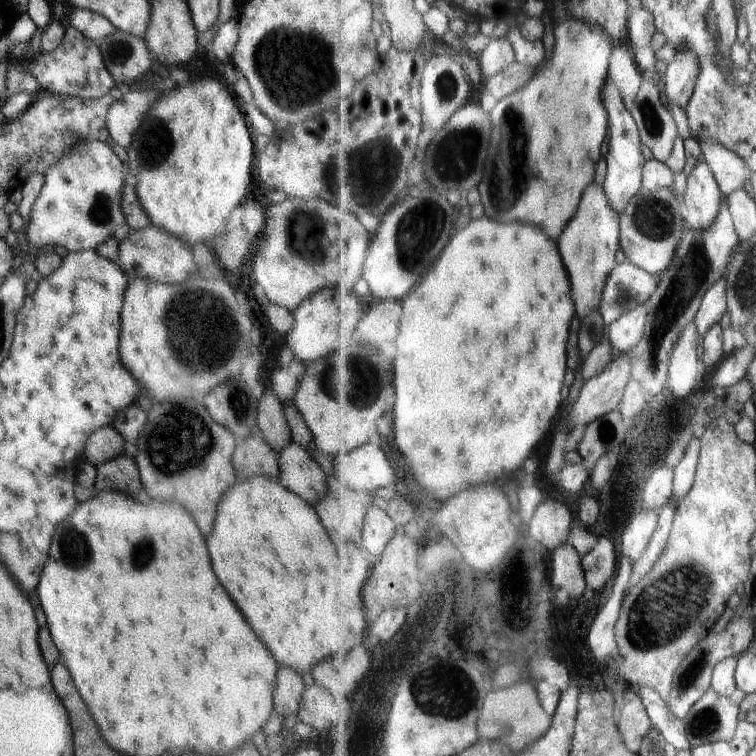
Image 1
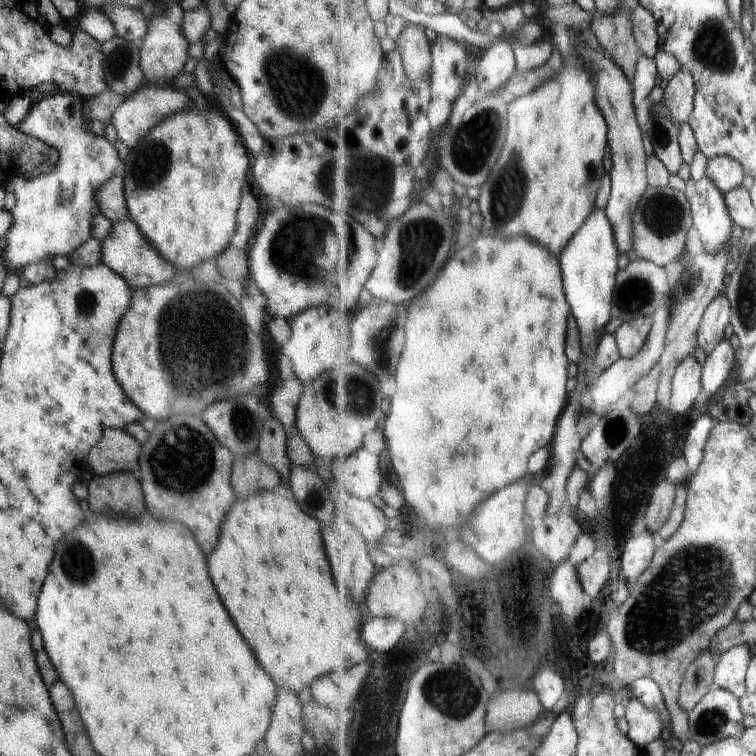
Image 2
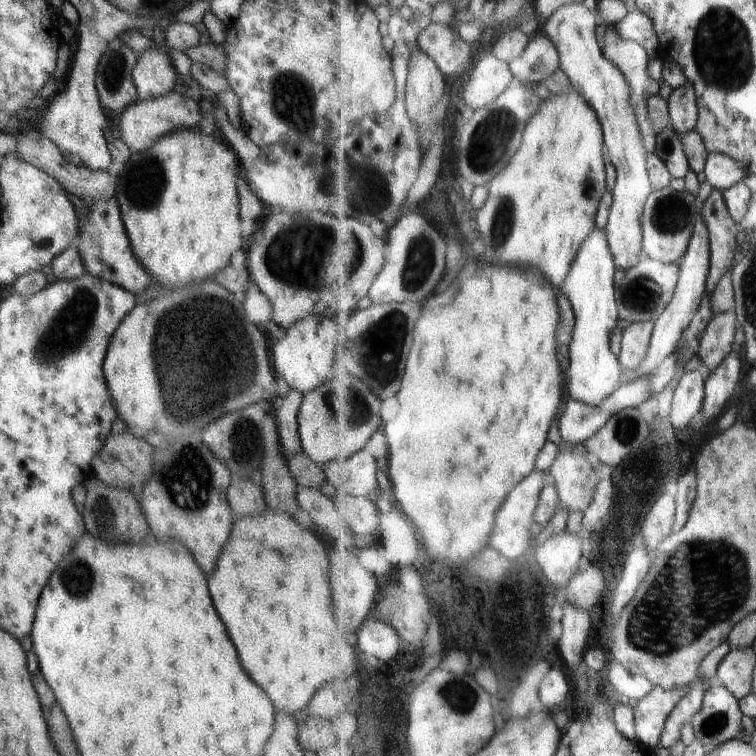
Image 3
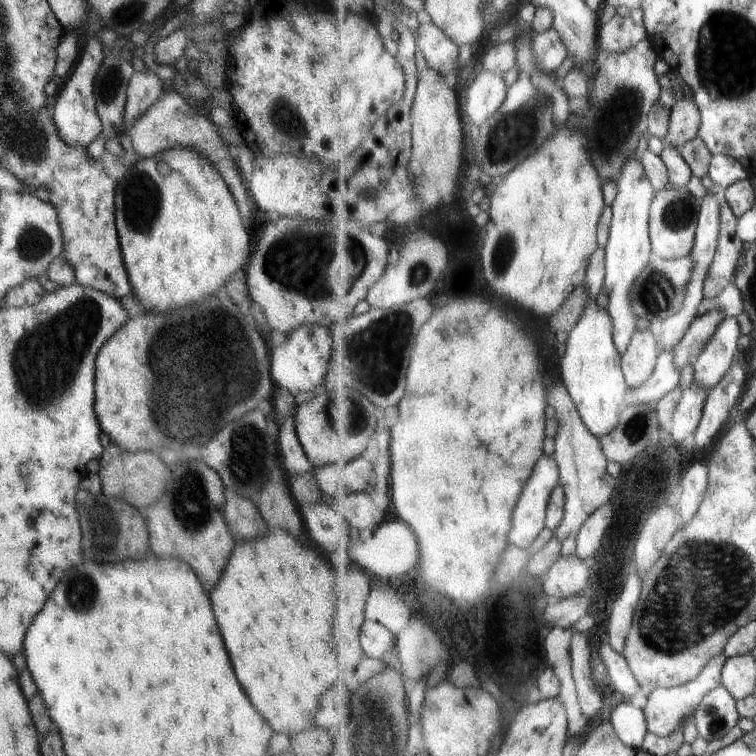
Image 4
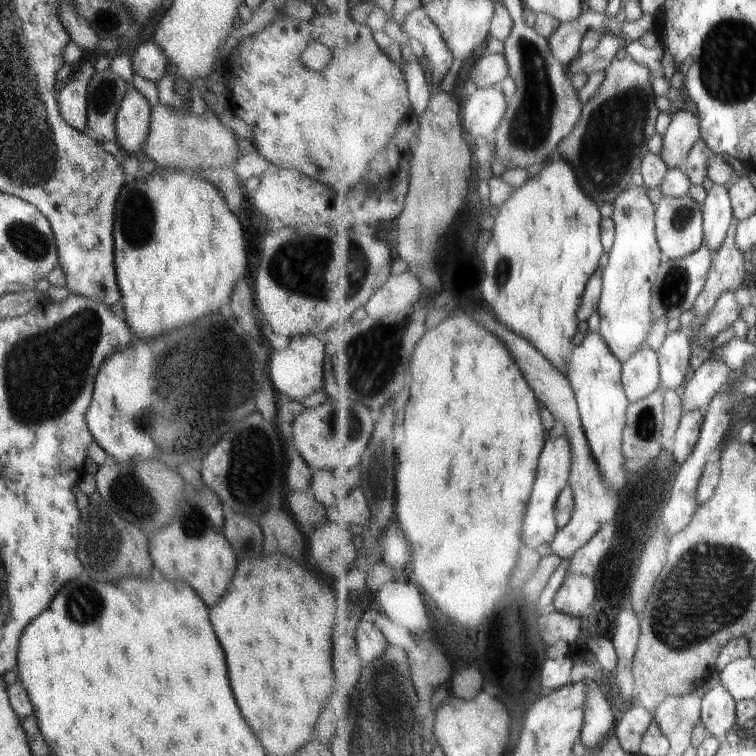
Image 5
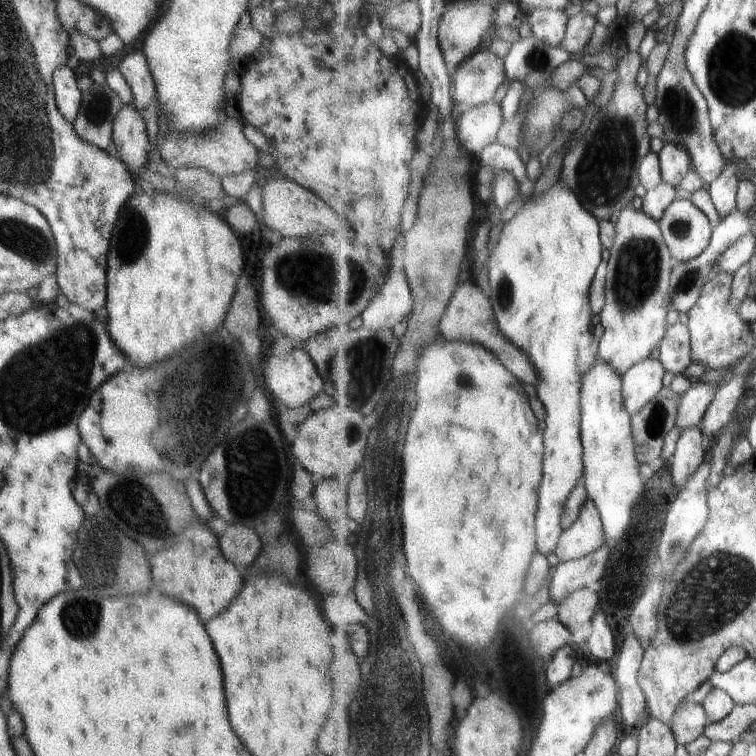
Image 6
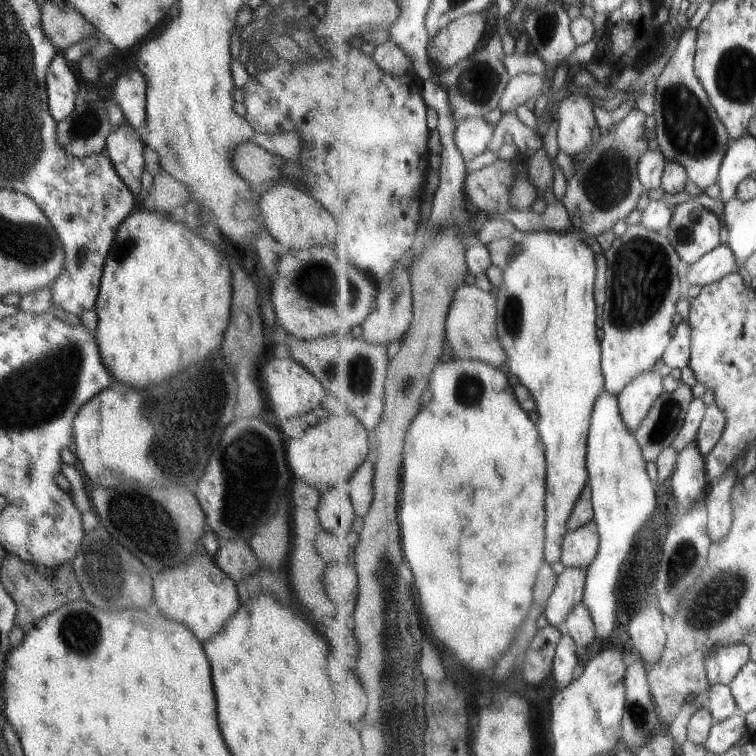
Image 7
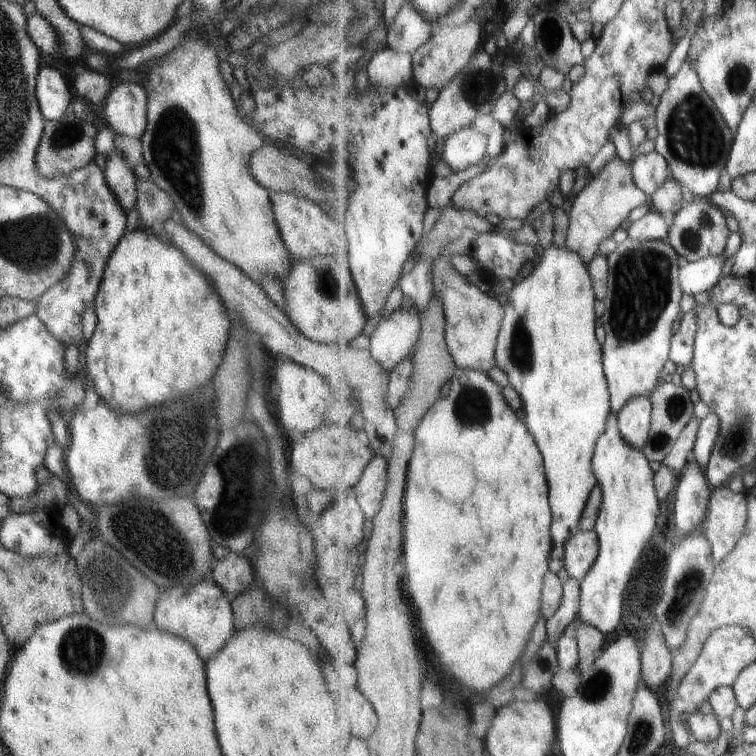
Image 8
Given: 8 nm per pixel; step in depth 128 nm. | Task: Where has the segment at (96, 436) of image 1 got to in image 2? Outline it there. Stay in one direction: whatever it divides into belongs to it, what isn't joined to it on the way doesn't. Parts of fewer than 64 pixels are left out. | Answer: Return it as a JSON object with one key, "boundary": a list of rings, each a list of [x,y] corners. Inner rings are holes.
{"boundary":[[[106,427],[98,444],[90,450],[87,463],[92,475],[132,472],[137,474],[141,444],[124,429]]]}

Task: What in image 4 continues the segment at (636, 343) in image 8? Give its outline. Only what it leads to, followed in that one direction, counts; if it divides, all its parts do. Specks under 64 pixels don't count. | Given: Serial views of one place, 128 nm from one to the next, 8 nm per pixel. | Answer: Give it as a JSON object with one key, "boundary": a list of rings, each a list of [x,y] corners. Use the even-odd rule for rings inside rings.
{"boundary":[[[642,157],[631,159],[617,182],[617,197],[612,204],[611,237],[607,244],[607,279],[604,293],[609,294],[608,310],[613,317],[614,336],[618,350],[629,350],[638,330],[638,313],[635,309],[635,286],[653,259],[651,212],[658,192],[650,180]]]}

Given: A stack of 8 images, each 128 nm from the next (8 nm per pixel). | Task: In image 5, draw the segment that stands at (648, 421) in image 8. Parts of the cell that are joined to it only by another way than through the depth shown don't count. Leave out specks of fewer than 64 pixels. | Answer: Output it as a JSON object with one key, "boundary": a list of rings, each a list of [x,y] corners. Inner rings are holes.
{"boundary":[[[646,344],[624,364],[623,376],[627,395],[632,403],[653,395],[663,382],[659,351],[652,350]]]}

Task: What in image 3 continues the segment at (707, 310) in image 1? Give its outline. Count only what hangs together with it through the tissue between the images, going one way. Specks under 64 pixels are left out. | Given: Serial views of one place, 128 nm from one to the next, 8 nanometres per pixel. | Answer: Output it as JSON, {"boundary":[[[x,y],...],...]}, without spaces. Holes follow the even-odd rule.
{"boundary":[[[736,311],[716,313],[715,319],[708,326],[698,355],[712,373],[719,369],[734,350],[738,327],[739,316]]]}

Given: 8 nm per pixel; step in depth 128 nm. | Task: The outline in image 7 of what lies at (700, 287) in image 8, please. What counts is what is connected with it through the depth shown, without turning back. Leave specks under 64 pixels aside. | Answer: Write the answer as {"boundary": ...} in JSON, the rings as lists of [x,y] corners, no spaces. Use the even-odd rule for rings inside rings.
{"boundary":[[[722,244],[709,252],[704,259],[690,266],[687,281],[704,288],[724,280],[728,275],[738,273],[738,270],[740,265],[736,253],[729,244]]]}

